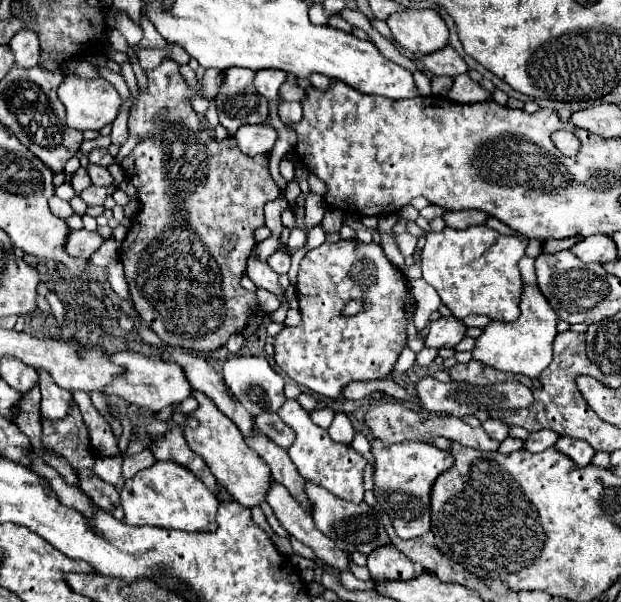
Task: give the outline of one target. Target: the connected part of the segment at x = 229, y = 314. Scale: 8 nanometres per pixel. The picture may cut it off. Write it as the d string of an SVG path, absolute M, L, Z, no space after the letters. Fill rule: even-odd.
M163 61L157 69L151 69L147 73L149 89L147 93L139 93L139 101L129 115L129 133L139 137L153 135L153 139L143 139L121 163L123 171L129 173L127 179L137 187L141 201L141 211L133 217L131 229L121 243L121 263L129 281L131 301L139 317L167 345L205 353L221 349L233 333L241 333L251 309L257 307L255 293L245 291L239 279L255 247L255 229L265 225L263 207L267 201L275 201L281 195L279 185L269 175L269 155L243 155L231 137L217 143L191 107L191 99L197 95L215 99L223 77L221 71L207 69L201 91L193 91L179 75L179 65L175 61ZM159 109L169 111L167 119L155 121Z

